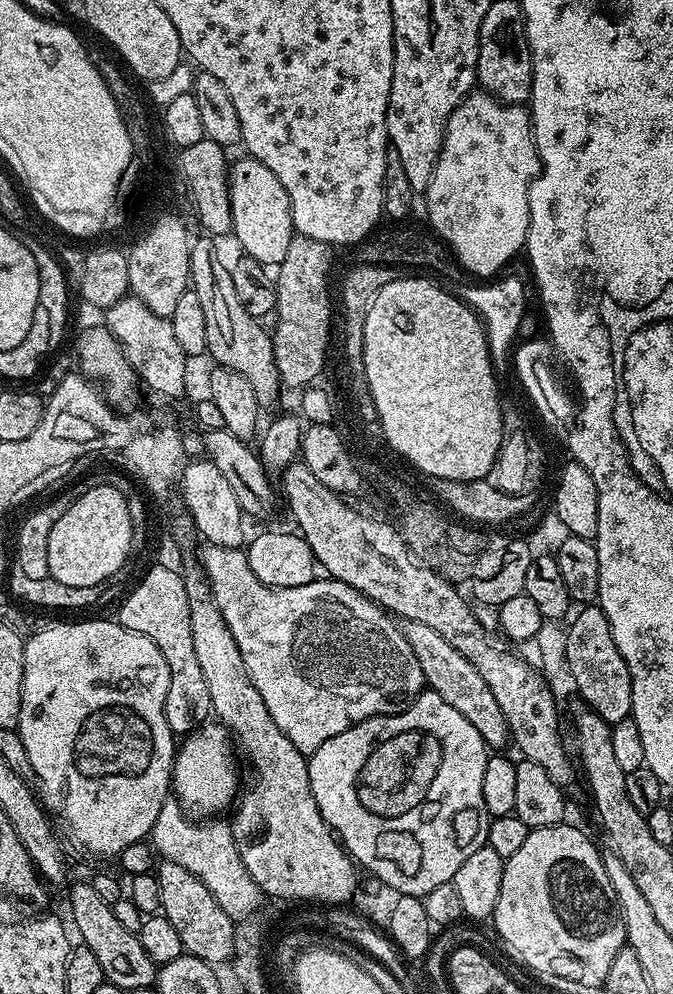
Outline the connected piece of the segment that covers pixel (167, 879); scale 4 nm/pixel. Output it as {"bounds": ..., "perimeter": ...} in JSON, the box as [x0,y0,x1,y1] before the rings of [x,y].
{"bounds":[154,860,236,966],"perimeter":[[[164,860],[161,865],[154,872],[162,890],[160,912],[170,922],[170,926],[174,926],[178,938],[182,938],[185,953],[202,958],[213,966],[227,965],[234,950],[236,924],[228,917],[226,910],[214,902],[214,894],[210,894],[210,890],[206,890],[206,886],[202,886],[202,882],[190,874],[190,870],[169,860]]]}

